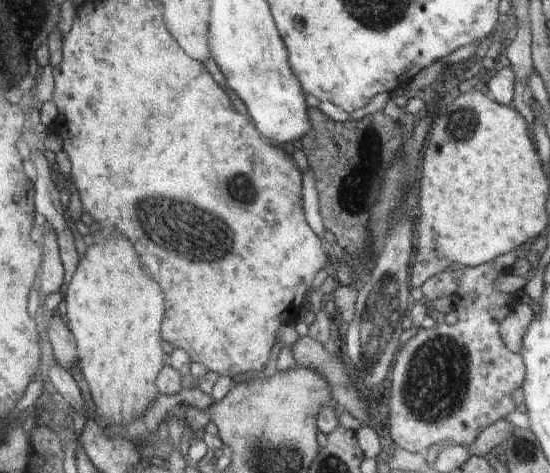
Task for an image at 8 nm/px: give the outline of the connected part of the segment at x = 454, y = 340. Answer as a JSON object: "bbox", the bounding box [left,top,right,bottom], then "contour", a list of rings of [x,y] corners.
{"bbox":[388,263,527,454],"contour":[[[483,263],[469,267],[460,277],[458,289],[453,296],[456,305],[457,323],[439,323],[430,329],[417,331],[396,355],[390,368],[391,390],[388,400],[388,425],[392,444],[409,452],[425,454],[431,447],[447,440],[460,442],[465,447],[479,438],[493,423],[505,420],[511,412],[523,410],[523,406],[513,403],[517,388],[524,387],[527,374],[520,352],[511,352],[500,335],[500,324],[513,310],[513,296],[496,289],[499,276],[495,265]]]}

